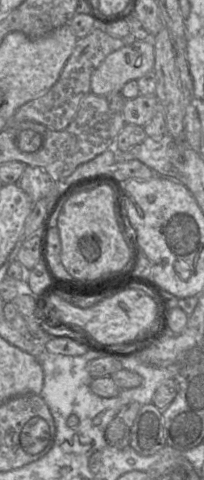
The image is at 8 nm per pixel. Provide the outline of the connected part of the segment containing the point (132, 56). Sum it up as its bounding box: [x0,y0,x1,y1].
[90,39,155,95]

